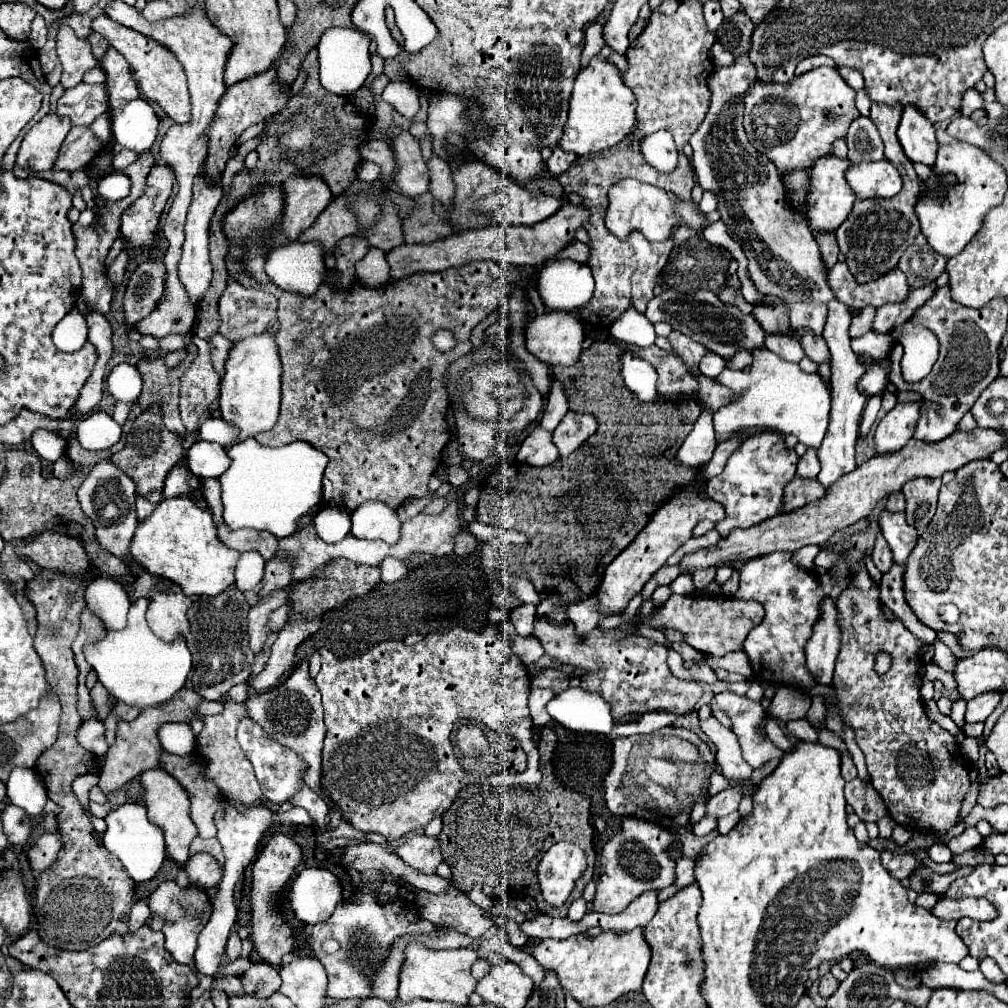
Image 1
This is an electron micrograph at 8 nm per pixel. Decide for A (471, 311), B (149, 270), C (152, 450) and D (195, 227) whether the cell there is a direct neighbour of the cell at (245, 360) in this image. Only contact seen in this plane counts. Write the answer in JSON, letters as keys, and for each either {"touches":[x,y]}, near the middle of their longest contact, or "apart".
{"A":{"touches":[280,389]},"B":"apart","C":"apart","D":"apart"}

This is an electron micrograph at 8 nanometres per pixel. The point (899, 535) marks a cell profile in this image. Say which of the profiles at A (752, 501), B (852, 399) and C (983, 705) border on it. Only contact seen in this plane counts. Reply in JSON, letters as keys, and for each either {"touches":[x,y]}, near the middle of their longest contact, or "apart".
{"A":"apart","B":"apart","C":"apart"}

